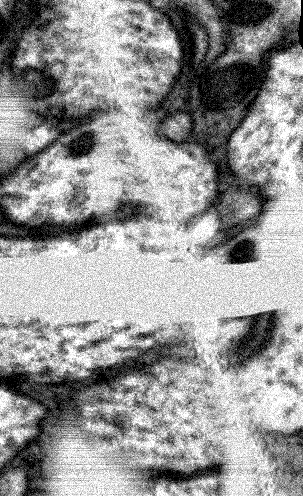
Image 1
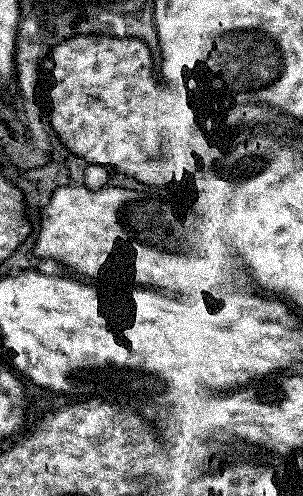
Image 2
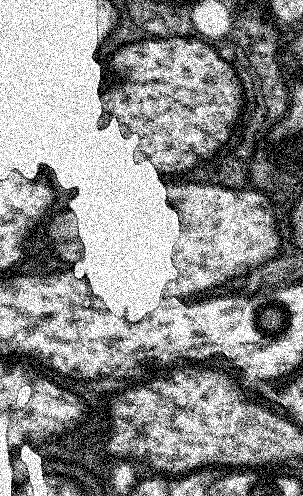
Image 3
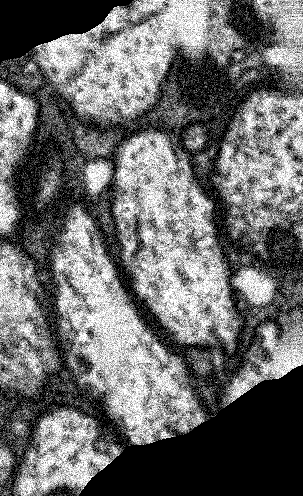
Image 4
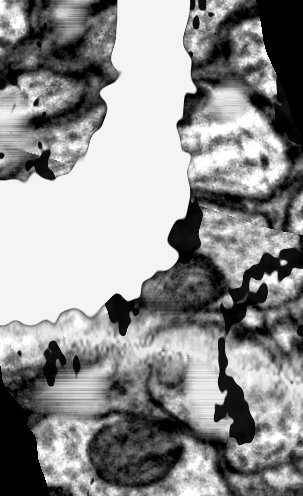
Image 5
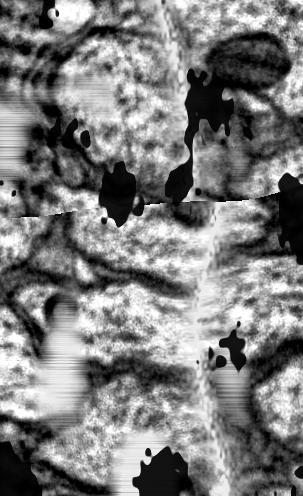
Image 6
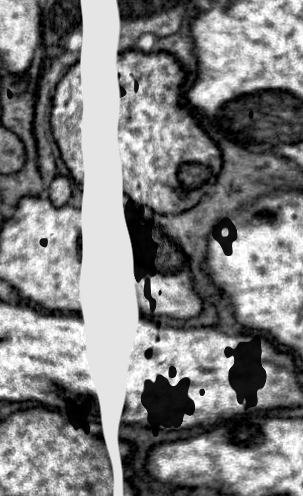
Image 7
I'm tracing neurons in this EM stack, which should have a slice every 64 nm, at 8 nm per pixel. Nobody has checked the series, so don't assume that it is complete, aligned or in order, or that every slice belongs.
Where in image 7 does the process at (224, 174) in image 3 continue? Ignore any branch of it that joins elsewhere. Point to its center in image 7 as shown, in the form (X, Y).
(59, 191)

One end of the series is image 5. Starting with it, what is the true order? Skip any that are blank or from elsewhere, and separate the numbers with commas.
5, 2, 7, 3, 6, 1, 4

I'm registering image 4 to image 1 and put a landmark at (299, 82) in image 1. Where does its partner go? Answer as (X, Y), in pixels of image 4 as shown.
(155, 13)

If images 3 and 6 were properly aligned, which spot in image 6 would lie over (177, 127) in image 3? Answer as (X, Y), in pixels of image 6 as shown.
(115, 133)

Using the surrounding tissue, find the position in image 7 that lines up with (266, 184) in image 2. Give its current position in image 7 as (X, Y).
(281, 236)

